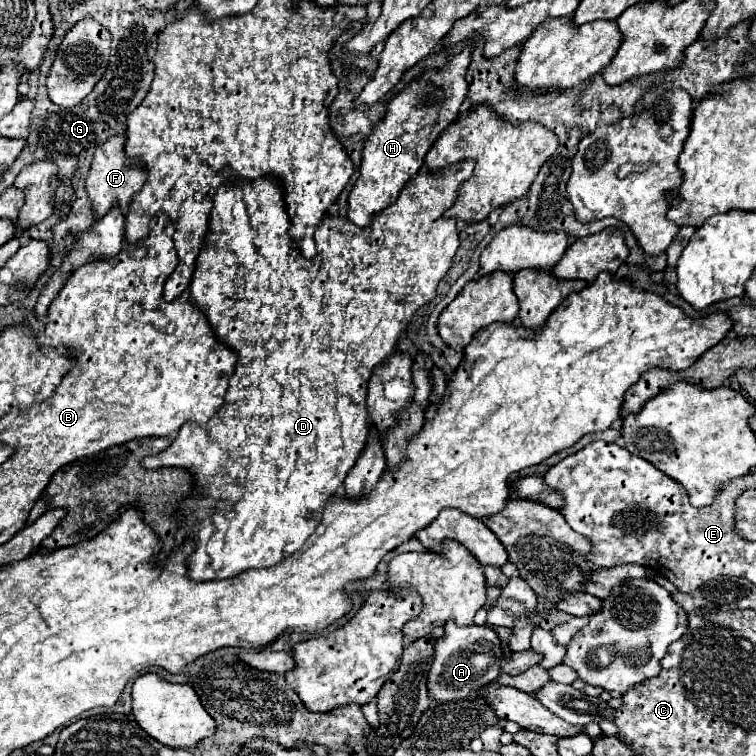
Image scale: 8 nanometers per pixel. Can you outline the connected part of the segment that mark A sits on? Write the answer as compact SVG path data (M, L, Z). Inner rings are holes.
M447 622L443 638L435 642L433 662L427 678L429 696L435 702L449 702L449 700L463 700L475 694L477 690L495 682L501 674L501 642L497 634L487 626L455 626L455 622Z

